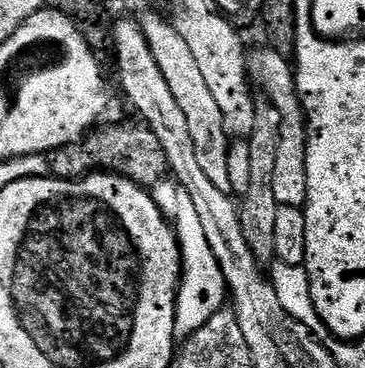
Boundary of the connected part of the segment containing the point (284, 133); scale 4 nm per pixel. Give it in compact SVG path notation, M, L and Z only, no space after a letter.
M263 47L248 57L248 72L255 86L263 89L265 100L271 101L280 115L280 152L276 155L276 172L272 188L279 205L302 209L308 199L308 163L306 162L306 112L298 98L294 67L275 49Z

